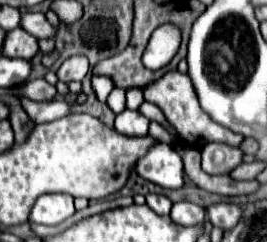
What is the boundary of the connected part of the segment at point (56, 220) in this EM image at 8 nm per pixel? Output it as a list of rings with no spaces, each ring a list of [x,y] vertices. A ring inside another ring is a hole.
[[[44,194],[36,200],[30,222],[36,224],[60,224],[74,214],[74,198],[70,194]]]

